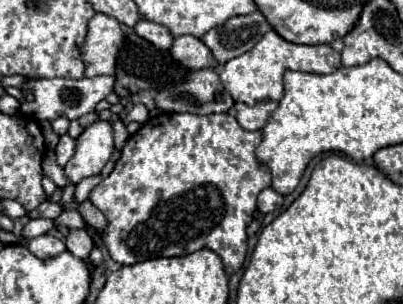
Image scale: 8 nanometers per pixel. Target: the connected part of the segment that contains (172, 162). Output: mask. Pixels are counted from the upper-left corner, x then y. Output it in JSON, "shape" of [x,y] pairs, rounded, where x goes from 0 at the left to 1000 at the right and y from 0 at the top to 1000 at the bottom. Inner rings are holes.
{"shape":[[[397,372],[367,391],[313,464],[278,569],[223,628],[223,661],[268,720],[253,799],[273,826],[273,845],[298,872],[333,872],[387,845],[452,845],[496,819],[526,819],[551,852],[561,905],[596,891],[615,832],[610,747],[630,720],[635,648],[650,622],[670,615],[670,563],[630,510],[645,457],[645,431],[596,424],[591,398],[566,372],[511,385]]]}

